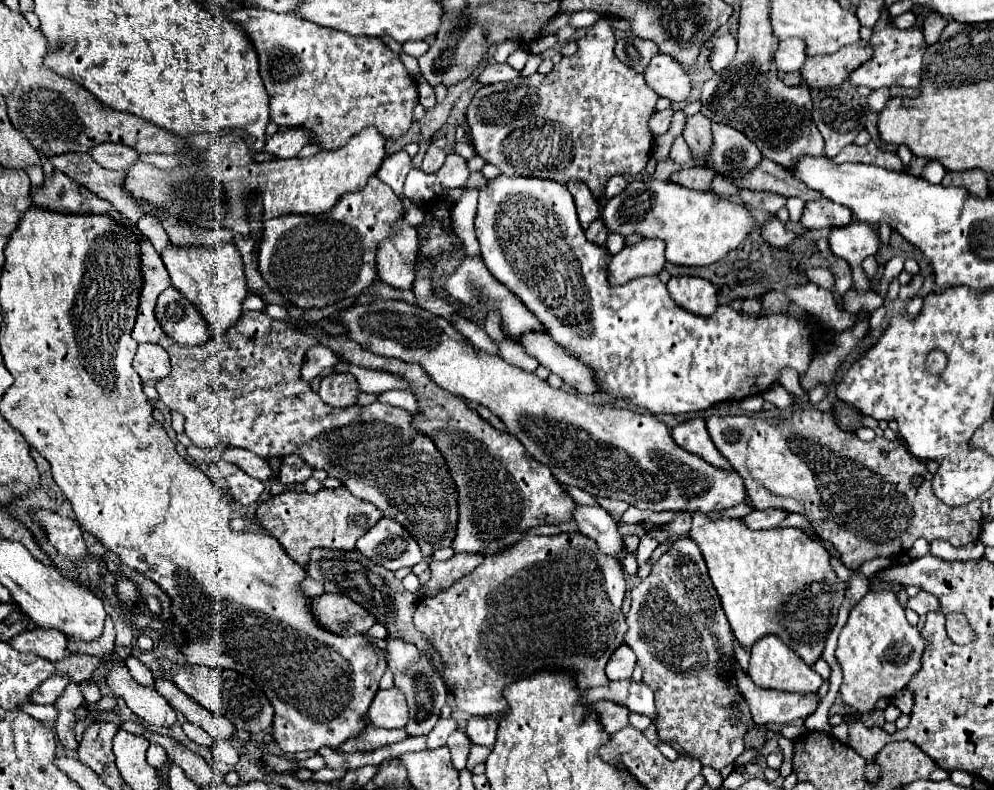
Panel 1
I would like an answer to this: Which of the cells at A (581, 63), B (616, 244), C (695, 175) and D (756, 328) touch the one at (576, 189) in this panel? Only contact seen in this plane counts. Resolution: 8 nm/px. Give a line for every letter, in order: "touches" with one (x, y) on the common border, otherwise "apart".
A: touches (585, 186)
B: apart
C: apart
D: touches (574, 205)

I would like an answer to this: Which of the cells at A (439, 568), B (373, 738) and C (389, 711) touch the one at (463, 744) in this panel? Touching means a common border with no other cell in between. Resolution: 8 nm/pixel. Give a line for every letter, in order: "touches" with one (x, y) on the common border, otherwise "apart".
A: apart
B: apart
C: apart

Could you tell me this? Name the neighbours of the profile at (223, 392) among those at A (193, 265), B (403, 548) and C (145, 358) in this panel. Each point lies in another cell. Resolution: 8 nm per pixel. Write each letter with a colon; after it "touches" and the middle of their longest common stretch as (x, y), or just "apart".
A: touches (165, 268)
B: touches (406, 531)
C: touches (166, 351)

